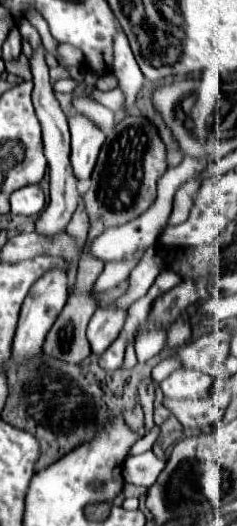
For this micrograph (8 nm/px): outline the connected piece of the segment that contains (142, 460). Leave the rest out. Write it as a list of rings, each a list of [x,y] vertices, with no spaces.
[[[146,451],[142,455],[134,455],[124,463],[122,477],[126,483],[132,485],[144,485],[152,487],[164,469],[164,461],[160,461],[152,451]]]

